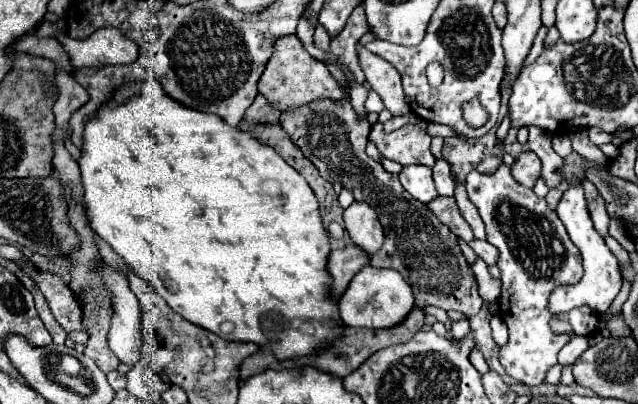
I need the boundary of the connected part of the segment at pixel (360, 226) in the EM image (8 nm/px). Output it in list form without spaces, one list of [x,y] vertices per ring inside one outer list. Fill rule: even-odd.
[[[352,202],[342,218],[352,242],[362,246],[368,254],[374,254],[382,246],[384,232],[376,218],[376,210],[372,210],[368,202]]]

